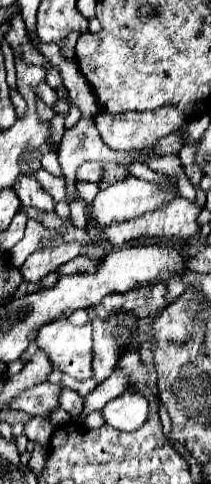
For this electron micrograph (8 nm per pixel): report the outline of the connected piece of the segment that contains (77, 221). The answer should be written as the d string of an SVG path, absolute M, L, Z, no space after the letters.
M76 198L76 200L70 204L70 212L72 212L72 216L74 216L74 226L86 230L86 224L88 224L88 220L86 220L86 204L84 204L80 198Z

